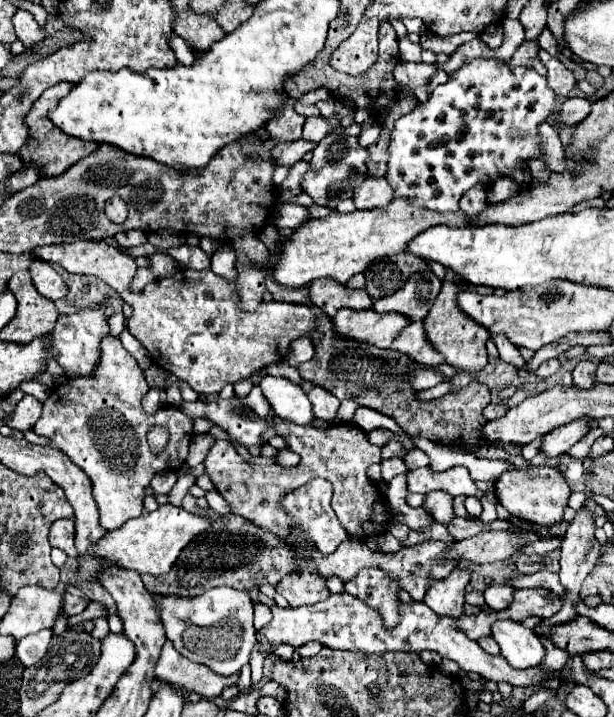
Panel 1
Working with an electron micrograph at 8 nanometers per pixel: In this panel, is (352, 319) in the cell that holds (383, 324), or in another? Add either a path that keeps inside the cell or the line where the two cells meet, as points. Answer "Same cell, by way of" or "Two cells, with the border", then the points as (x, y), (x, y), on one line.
Same cell, by way of (365, 332)

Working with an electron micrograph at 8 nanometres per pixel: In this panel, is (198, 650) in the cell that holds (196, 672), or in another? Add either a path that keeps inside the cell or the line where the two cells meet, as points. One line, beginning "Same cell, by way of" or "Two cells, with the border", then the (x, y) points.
Two cells, with the border (167, 639), (172, 641), (175, 649), (183, 657), (188, 657), (191, 661), (207, 665), (207, 667), (210, 667), (219, 675), (230, 677), (236, 673)

